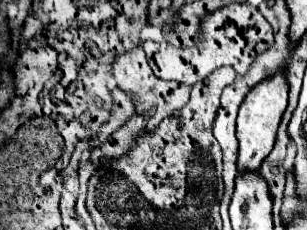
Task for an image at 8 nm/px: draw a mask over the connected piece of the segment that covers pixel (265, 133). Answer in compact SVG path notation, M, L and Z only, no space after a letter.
M276 75L268 81L258 83L244 99L244 105L240 107L240 113L238 113L238 125L236 125L236 135L240 143L236 165L238 165L240 175L246 171L252 171L252 173L260 171L264 159L274 149L276 131L278 131L282 113L286 111L286 105L288 105L288 85L282 75Z

